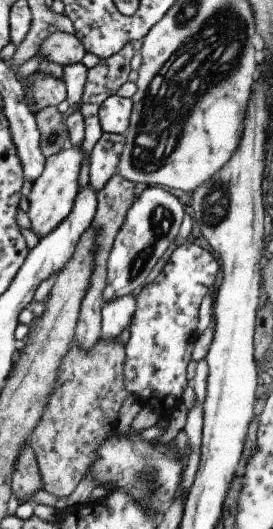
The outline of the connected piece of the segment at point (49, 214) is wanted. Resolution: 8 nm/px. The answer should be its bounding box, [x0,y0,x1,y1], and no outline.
[25,146,85,240]

